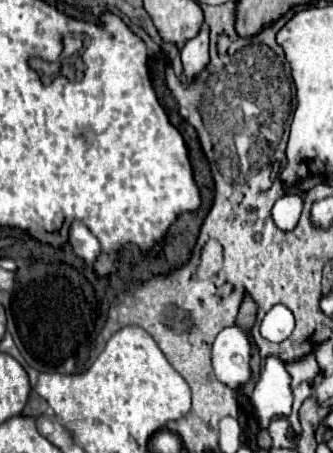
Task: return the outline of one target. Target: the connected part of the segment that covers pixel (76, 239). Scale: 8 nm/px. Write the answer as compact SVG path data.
M75 220L71 224L71 230L69 230L69 242L75 250L77 256L81 256L87 264L93 264L93 260L97 258L101 246L99 246L99 240L91 234L91 230L81 222L81 220Z

